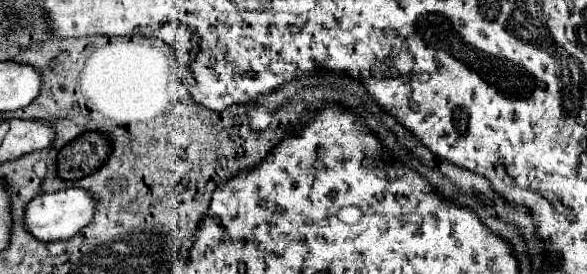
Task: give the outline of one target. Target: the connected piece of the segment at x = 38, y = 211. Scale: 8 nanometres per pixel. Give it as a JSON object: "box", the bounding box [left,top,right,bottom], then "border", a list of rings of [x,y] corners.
{"box":[25,188,97,242],"border":[[[67,188],[53,194],[41,194],[35,200],[31,200],[25,212],[25,224],[37,240],[43,240],[43,242],[69,240],[77,236],[85,226],[91,224],[95,212],[97,212],[97,198],[93,192],[83,188]]]}

